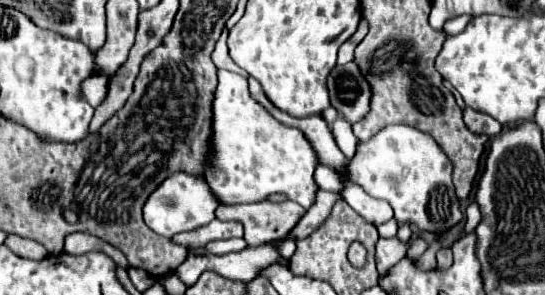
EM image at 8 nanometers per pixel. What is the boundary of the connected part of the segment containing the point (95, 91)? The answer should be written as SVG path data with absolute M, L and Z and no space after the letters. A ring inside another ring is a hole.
M92 75L81 84L82 96L93 108L96 108L105 98L108 79L103 75Z

